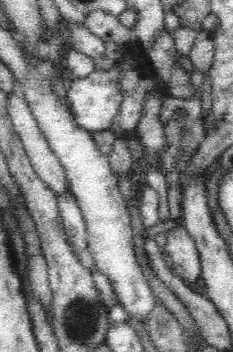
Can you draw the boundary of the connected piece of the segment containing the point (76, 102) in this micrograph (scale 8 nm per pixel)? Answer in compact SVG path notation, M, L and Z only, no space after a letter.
M116 66L109 70L94 69L87 77L74 78L66 92L66 106L69 108L74 122L81 129L90 132L109 130L113 116L117 115L120 103L123 102Z

